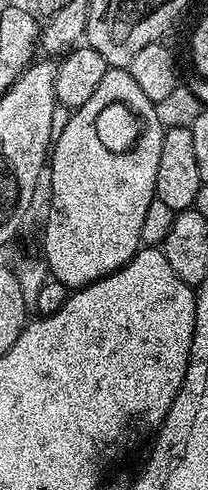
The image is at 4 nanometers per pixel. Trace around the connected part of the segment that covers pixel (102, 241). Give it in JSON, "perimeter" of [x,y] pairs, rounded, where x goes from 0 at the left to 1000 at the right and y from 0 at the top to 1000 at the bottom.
{"perimeter":[[[529,139],[514,141],[500,163],[481,163],[481,173],[462,188],[442,188],[442,198],[394,214],[380,224],[351,227],[308,253],[308,261],[255,284],[250,304],[231,316],[231,371],[240,363],[240,431],[221,437],[221,480],[202,486],[197,516],[221,529],[236,557],[255,573],[298,576],[341,588],[389,588],[438,584],[462,571],[558,555],[582,543],[615,541],[649,518],[683,502],[683,484],[673,482],[673,463],[692,457],[692,439],[712,433],[712,416],[750,402],[740,386],[750,384],[750,341],[769,337],[769,294],[788,259],[779,247],[760,243],[760,218],[745,208],[712,204],[692,196],[692,186],[673,182],[654,163],[635,163],[620,141]]]}

